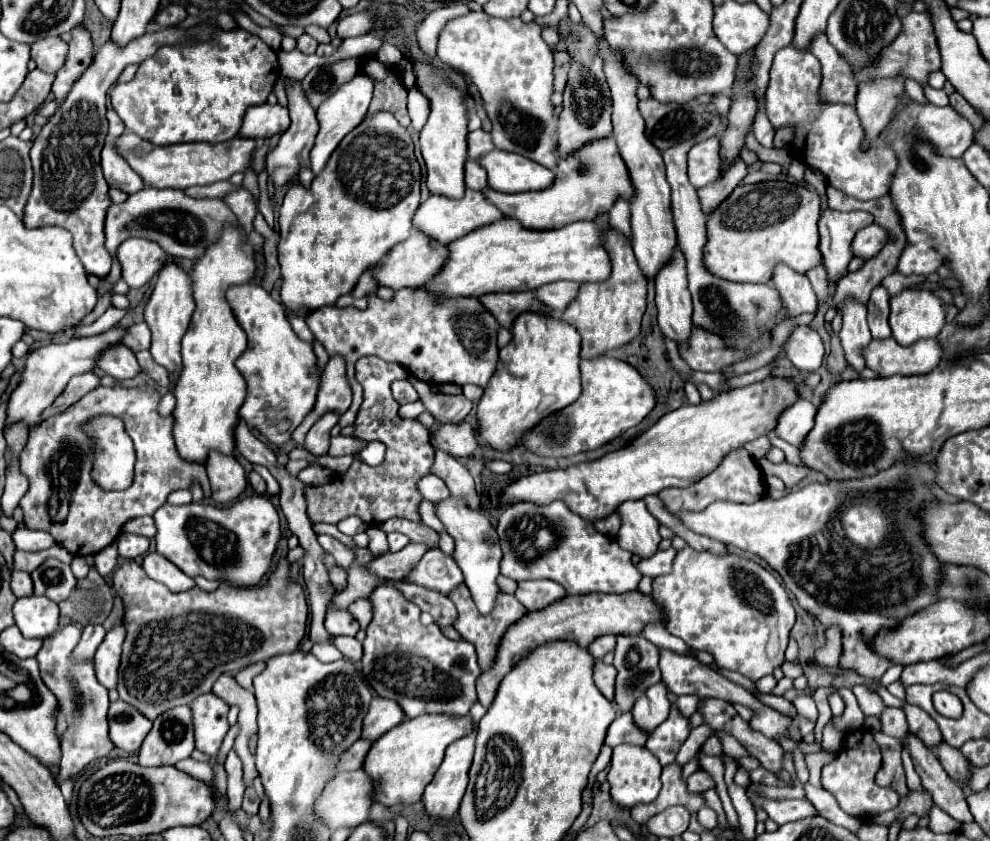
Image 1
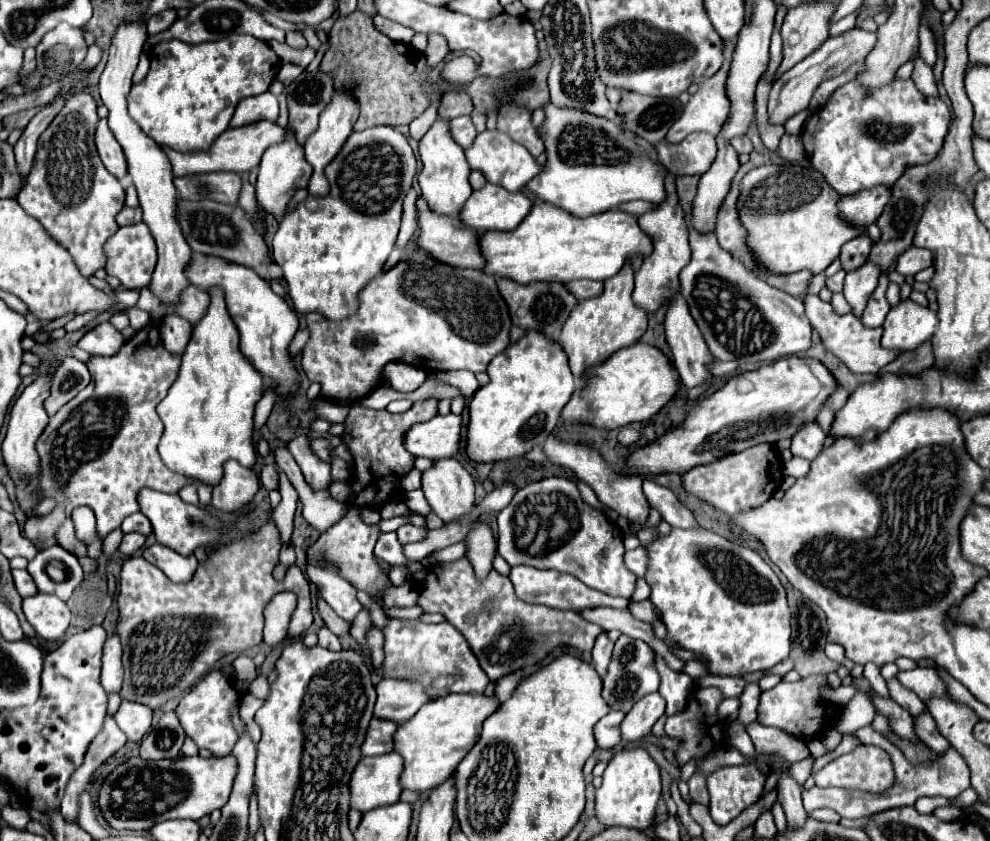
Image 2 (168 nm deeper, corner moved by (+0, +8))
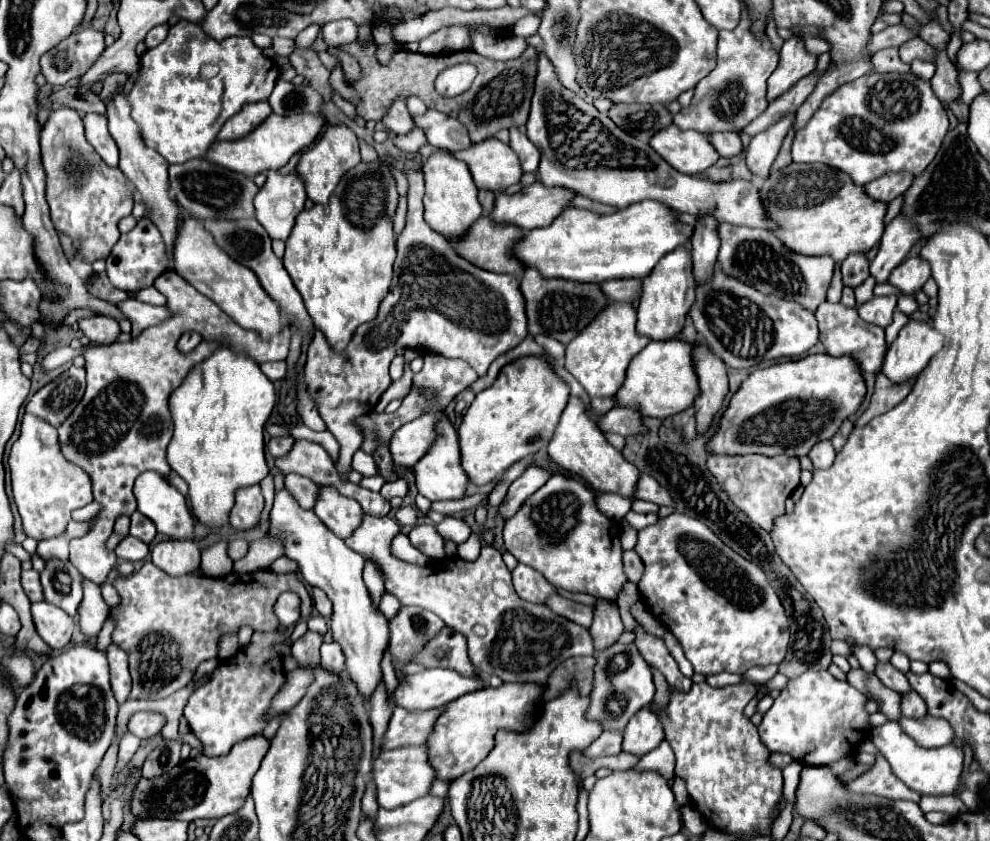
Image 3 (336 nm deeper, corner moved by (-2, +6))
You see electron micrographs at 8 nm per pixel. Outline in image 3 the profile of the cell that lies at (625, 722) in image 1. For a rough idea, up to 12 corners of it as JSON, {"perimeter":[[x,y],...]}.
{"perimeter":[[603,731],[585,751],[587,757],[617,755],[623,733]]}

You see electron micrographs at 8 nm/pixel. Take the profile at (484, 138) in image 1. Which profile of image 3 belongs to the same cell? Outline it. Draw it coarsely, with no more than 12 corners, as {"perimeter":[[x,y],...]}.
{"perimeter":[[429,109],[413,121],[433,147],[457,153],[471,145],[467,127]]}

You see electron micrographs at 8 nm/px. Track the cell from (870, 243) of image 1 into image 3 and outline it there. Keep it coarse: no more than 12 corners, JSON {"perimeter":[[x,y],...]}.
{"perimeter":[[849,253],[841,263],[843,283],[861,285],[869,277],[865,253]]}

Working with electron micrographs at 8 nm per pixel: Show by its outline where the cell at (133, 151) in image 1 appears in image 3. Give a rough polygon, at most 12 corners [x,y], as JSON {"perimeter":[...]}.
{"perimeter":[[271,115],[203,159],[255,177],[315,141],[317,117]]}

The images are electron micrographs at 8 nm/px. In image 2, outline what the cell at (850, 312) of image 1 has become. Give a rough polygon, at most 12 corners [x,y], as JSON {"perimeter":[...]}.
{"perimeter":[[879,265],[847,273],[843,295],[857,317],[875,291]]}

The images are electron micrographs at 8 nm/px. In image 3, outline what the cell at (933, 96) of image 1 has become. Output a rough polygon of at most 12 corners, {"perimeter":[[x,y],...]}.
{"perimeter":[[913,61],[911,71],[919,79],[929,81],[935,65],[927,61]]}

